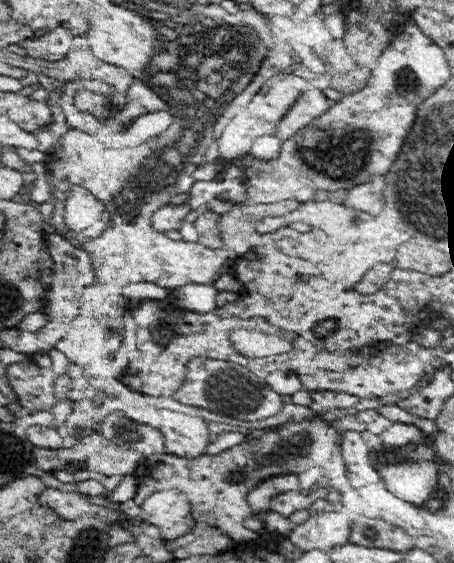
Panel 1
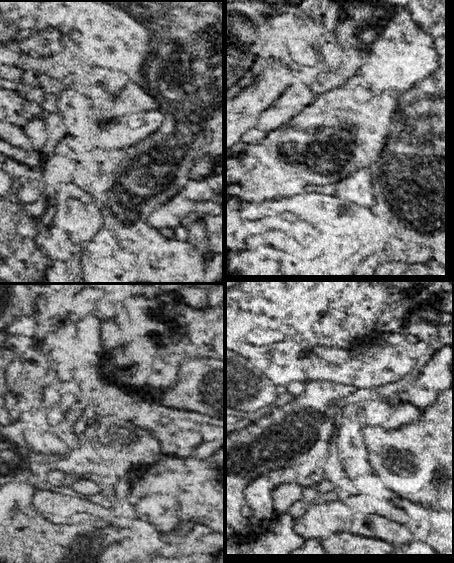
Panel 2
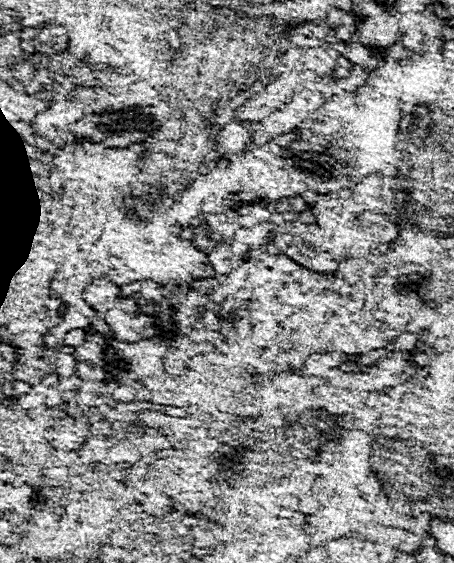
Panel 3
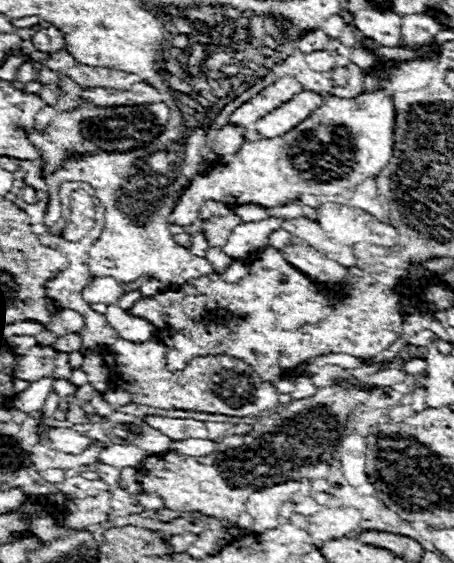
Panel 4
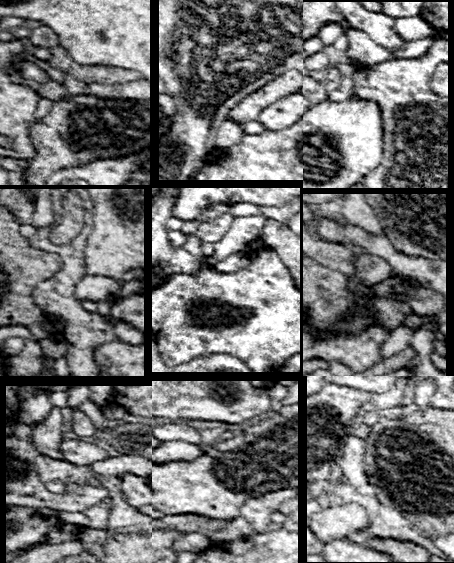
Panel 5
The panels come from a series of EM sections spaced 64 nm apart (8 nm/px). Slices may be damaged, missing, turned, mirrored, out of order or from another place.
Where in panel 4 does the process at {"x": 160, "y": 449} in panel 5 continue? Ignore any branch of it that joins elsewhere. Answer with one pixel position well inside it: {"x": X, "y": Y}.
{"x": 196, "y": 447}

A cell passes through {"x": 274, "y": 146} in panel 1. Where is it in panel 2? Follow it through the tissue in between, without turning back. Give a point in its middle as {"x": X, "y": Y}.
{"x": 255, "y": 137}

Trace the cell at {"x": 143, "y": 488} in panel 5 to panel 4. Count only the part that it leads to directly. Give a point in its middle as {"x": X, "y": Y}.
{"x": 128, "y": 478}

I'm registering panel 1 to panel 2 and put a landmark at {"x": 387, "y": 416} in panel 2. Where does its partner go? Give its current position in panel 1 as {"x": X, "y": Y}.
{"x": 389, "y": 425}

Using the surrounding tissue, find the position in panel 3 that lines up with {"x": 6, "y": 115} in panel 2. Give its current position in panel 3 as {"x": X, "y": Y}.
{"x": 11, "y": 113}

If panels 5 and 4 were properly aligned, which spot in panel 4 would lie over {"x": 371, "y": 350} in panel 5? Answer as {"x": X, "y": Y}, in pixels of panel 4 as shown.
{"x": 380, "y": 344}

